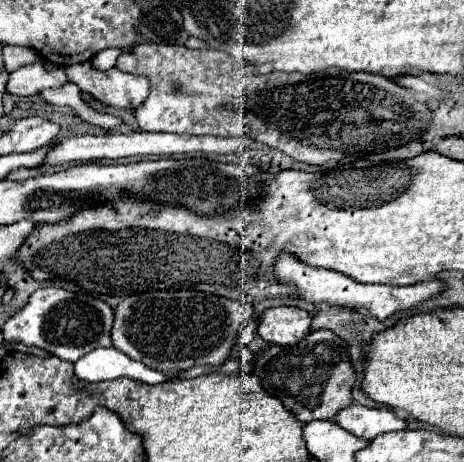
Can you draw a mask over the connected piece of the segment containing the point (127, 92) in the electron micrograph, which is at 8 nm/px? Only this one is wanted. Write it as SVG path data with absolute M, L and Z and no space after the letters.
M83 62L83 64L69 66L67 68L67 76L69 76L69 80L79 80L81 92L89 92L97 102L101 102L105 106L119 108L119 110L139 108L145 102L145 98L149 96L149 80L145 76L127 74L127 72L121 72L117 68L101 72L101 70L93 70L89 62Z

